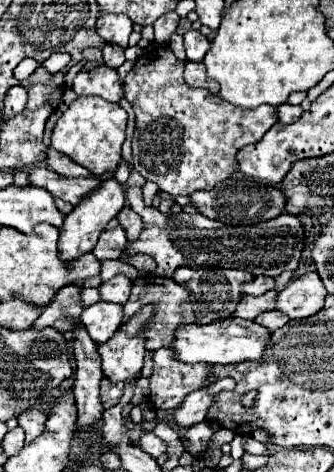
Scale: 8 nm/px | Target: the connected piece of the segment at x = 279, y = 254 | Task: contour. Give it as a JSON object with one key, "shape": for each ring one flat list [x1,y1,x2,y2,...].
{"shape":[[131,186,127,188,127,202,129,206,141,214,143,218,143,232,137,242,127,244,127,252,143,252,155,258,157,262,157,276,171,278,175,268,189,266,189,268,235,268,251,272,253,276,279,276,285,270,297,270,301,252,305,248,305,234,303,224,293,214,281,214,273,220,259,222,253,226,229,226,219,220,211,220,203,214,187,214,187,212,169,212,161,214,157,208,149,208,143,204,141,188]]}

